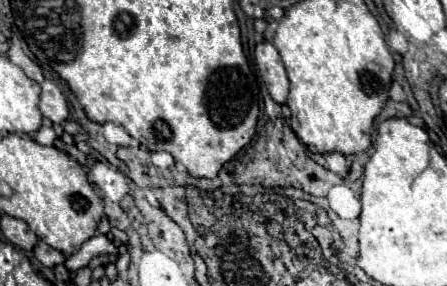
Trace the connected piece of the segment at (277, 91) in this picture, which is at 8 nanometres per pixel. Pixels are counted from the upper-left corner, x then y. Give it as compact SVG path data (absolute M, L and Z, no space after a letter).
M271 42L257 44L255 62L271 98L277 104L285 104L287 94L289 94L289 78L287 78L287 72L285 72L285 66L281 62L277 48Z

